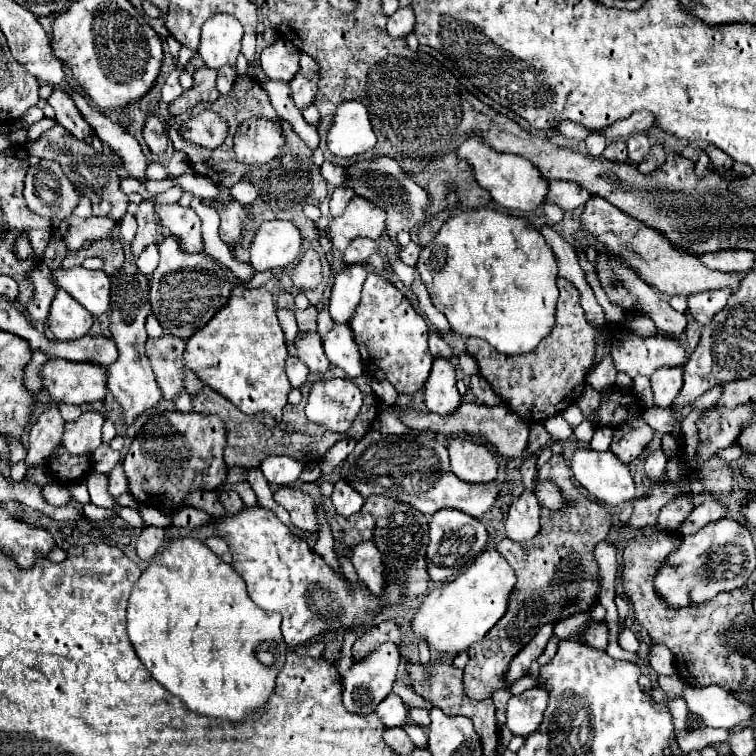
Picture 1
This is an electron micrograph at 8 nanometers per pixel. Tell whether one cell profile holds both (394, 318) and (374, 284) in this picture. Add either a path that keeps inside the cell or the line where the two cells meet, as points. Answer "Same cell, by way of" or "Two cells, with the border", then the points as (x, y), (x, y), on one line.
Same cell, by way of (383, 303)

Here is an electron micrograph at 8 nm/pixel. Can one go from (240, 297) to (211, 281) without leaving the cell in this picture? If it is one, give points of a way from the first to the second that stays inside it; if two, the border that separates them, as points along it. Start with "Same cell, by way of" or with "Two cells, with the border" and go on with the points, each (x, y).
Two cells, with the border (215, 315), (219, 310), (222, 310), (222, 307), (226, 306), (226, 303), (230, 298), (231, 290), (233, 290), (235, 282), (238, 281)

